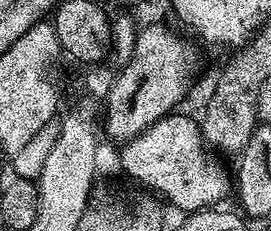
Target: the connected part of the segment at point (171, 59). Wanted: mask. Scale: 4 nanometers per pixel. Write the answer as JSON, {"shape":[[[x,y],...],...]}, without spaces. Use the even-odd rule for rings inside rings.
{"shape":[[[152,23],[149,27],[141,26],[137,30],[134,49],[125,62],[128,64],[121,69],[117,79],[115,76],[111,80],[106,91],[108,104],[104,107],[102,131],[103,134],[105,131],[116,145],[129,143],[147,127],[173,114],[179,108],[176,106],[183,101],[184,94],[196,75],[197,47],[195,42],[189,41],[183,34],[180,35],[175,35],[170,28],[163,27],[160,23]]]}

